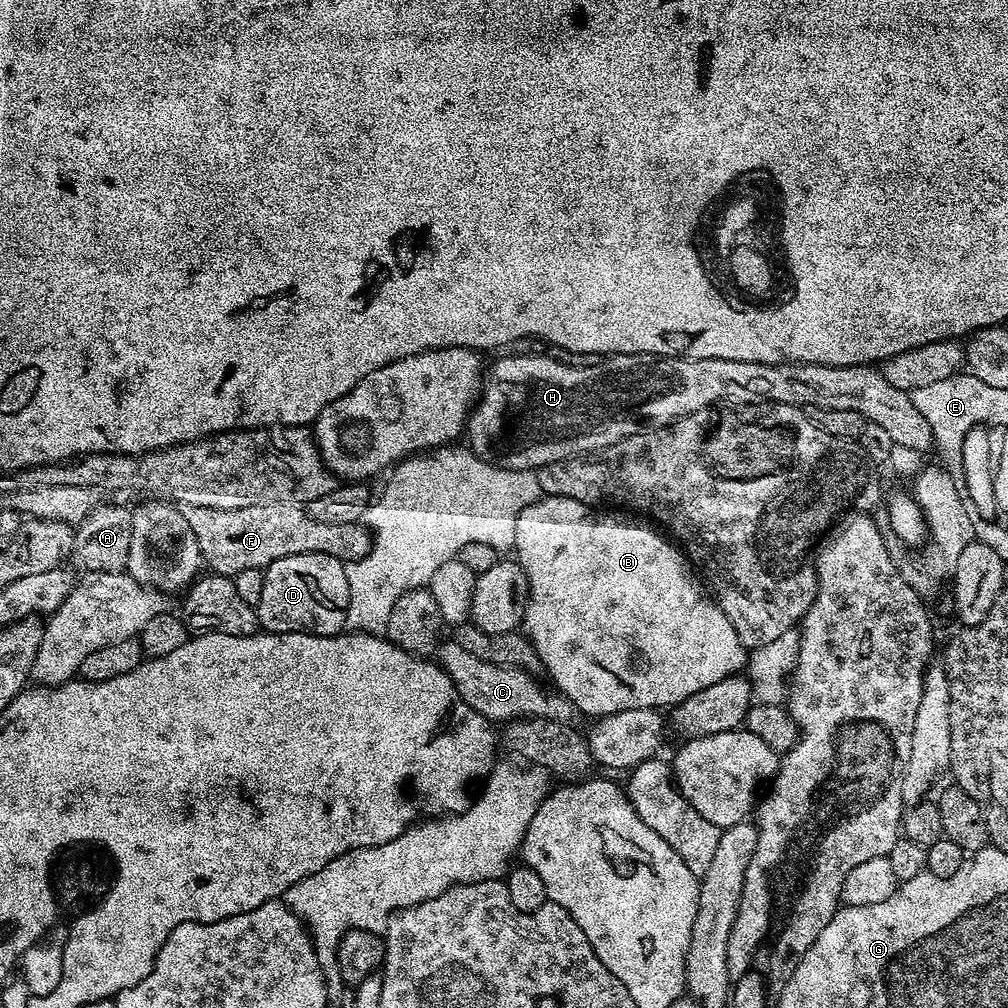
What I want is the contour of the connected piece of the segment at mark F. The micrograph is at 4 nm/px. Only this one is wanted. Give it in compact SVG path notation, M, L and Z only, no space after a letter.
M286 502L238 506L238 510L188 508L186 515L194 538L198 538L200 559L217 576L237 576L242 570L269 568L278 558L290 554L321 552L339 560L359 560L372 549L373 533L363 523L315 520L307 507Z

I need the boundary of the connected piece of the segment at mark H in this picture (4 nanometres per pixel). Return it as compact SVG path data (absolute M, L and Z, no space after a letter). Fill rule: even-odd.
M618 352L595 362L585 363L588 364L585 368L575 368L572 364L563 364L562 361L551 360L548 356L504 356L489 370L488 381L485 384L483 381L478 403L466 417L467 447L472 455L515 472L531 472L571 456L598 452L639 432L664 428L674 419L686 414L728 402L728 388L724 388L724 380L716 380L716 388L712 388L710 394L708 388L704 388L704 384L708 384L708 376L704 376L704 364L724 364L727 361L726 358ZM680 368L687 372L682 390L676 388L676 372L680 372Z

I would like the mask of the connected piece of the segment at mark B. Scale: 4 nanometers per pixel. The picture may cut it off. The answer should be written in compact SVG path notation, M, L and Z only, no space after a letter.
M544 496L539 502L529 504L520 511L514 530L514 556L523 566L528 579L528 605L522 628L527 640L532 643L538 654L543 671L546 670L552 675L553 682L557 684L553 685L567 696L573 709L577 713L585 712L586 715L592 716L591 718L609 716L615 712L635 708L664 710L664 707L667 709L690 698L690 694L698 690L706 690L706 686L714 686L714 682L722 682L722 678L737 675L747 665L749 649L740 641L740 635L734 630L728 615L720 609L719 603L714 602L711 595L708 597L700 589L699 582L692 577L683 554L679 552L681 549L655 527L652 529L644 524L631 524L628 520L619 520L616 516L603 516L600 512L591 516L588 508L589 505L582 500L573 501L565 496Z

